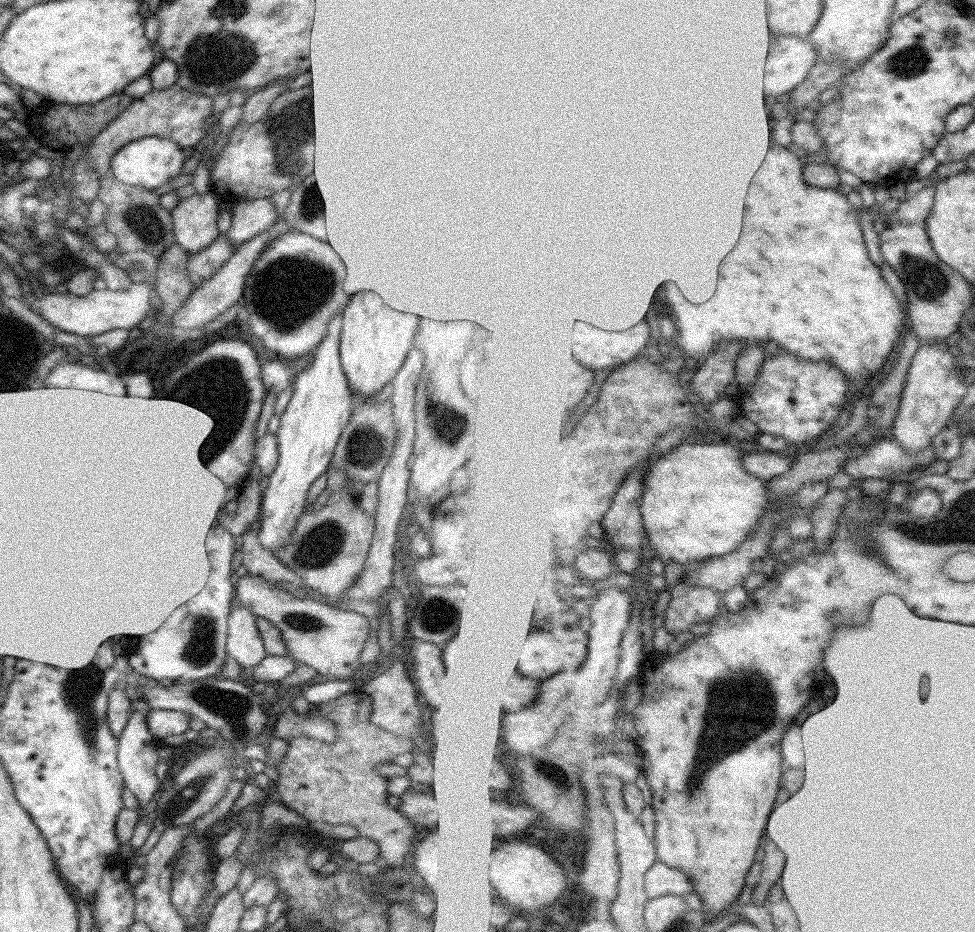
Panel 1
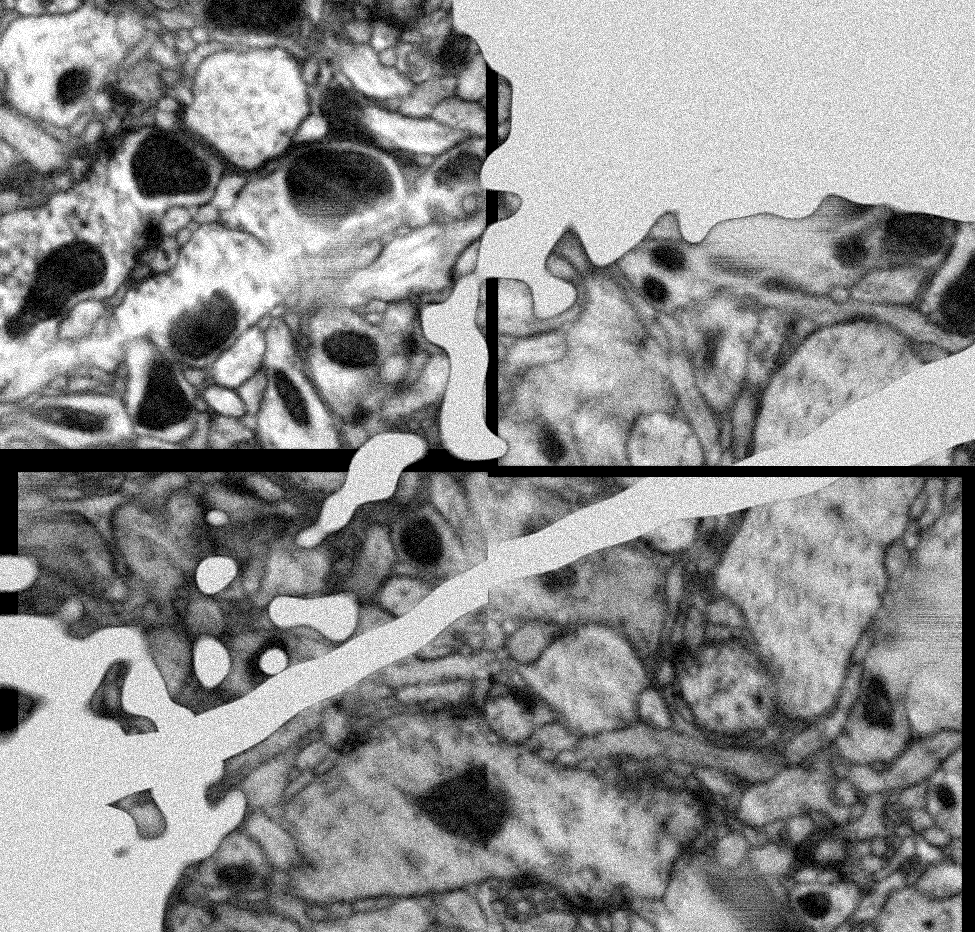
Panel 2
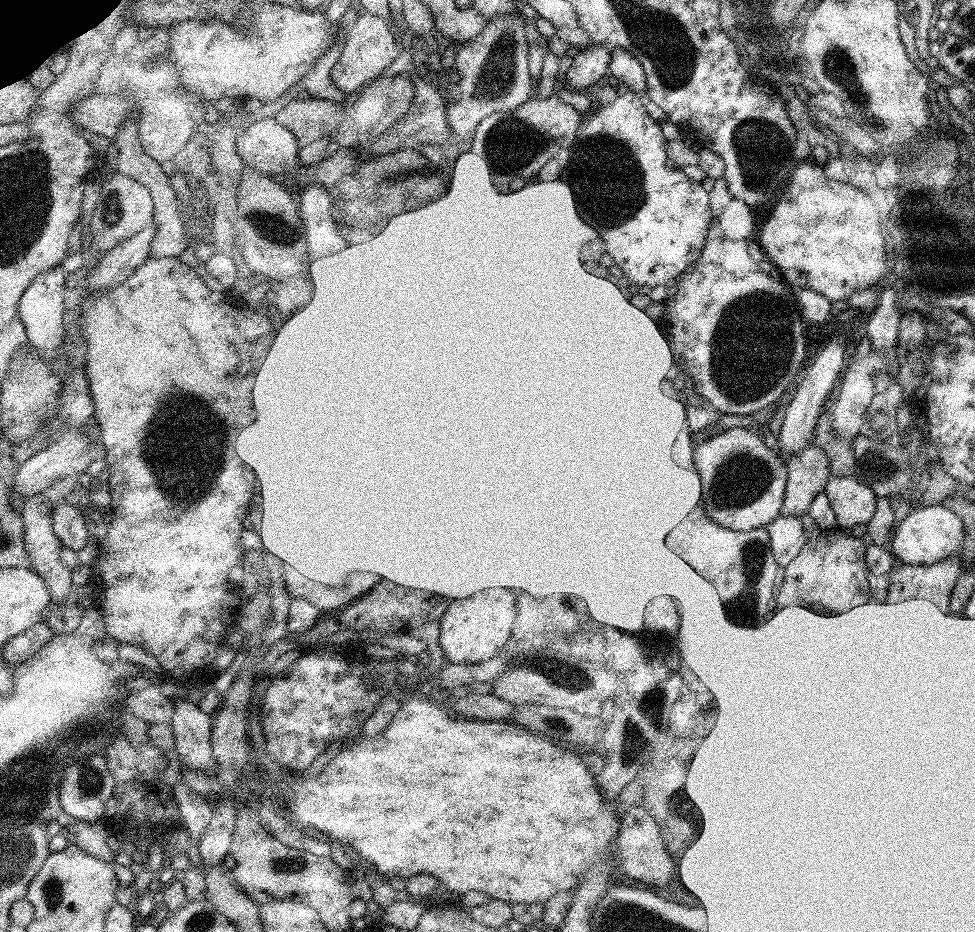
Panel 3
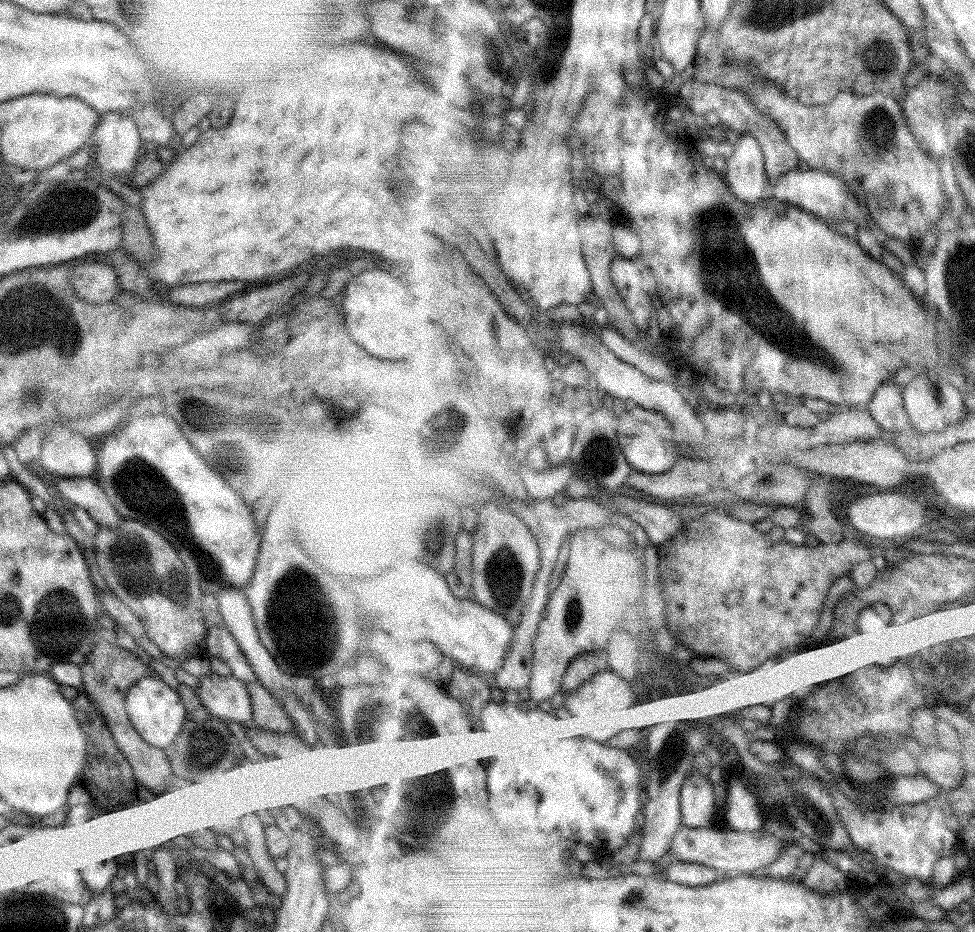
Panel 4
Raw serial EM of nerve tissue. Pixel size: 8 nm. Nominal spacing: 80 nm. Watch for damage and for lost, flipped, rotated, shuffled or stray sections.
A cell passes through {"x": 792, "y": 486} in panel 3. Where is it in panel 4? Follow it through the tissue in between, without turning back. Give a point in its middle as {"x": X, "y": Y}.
{"x": 268, "y": 714}

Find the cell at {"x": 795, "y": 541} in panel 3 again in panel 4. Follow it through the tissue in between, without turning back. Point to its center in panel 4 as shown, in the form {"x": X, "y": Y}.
{"x": 222, "y": 645}

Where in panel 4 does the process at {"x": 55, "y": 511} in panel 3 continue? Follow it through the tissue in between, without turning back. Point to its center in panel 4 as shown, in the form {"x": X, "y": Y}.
{"x": 734, "y": 108}

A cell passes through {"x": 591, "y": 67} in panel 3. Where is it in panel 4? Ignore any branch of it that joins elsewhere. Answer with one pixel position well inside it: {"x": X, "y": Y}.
{"x": 697, "y": 812}

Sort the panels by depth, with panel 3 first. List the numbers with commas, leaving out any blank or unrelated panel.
3, 2, 1, 4

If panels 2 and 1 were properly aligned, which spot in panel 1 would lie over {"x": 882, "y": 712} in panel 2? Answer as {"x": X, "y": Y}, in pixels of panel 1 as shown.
{"x": 934, "y": 280}

